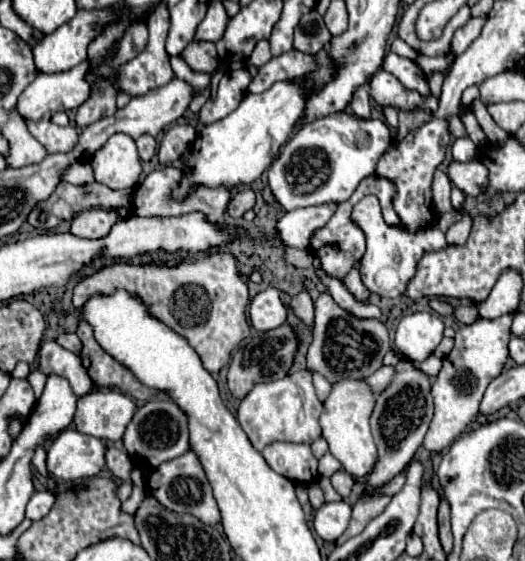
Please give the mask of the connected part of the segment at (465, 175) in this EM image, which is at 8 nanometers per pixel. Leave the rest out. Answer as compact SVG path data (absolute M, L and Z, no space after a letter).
M452 161L448 167L448 177L454 187L472 197L478 197L488 187L488 169L480 161L470 163Z

